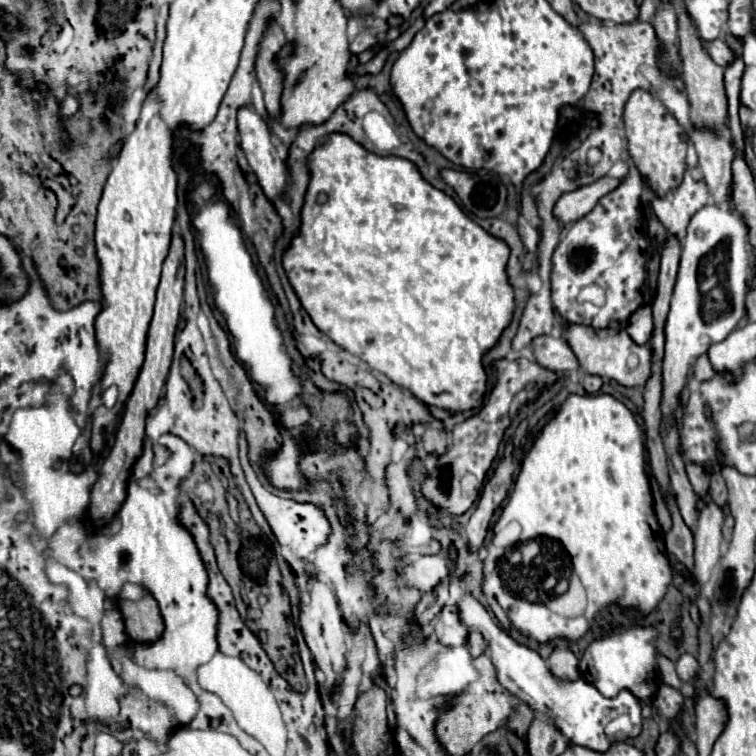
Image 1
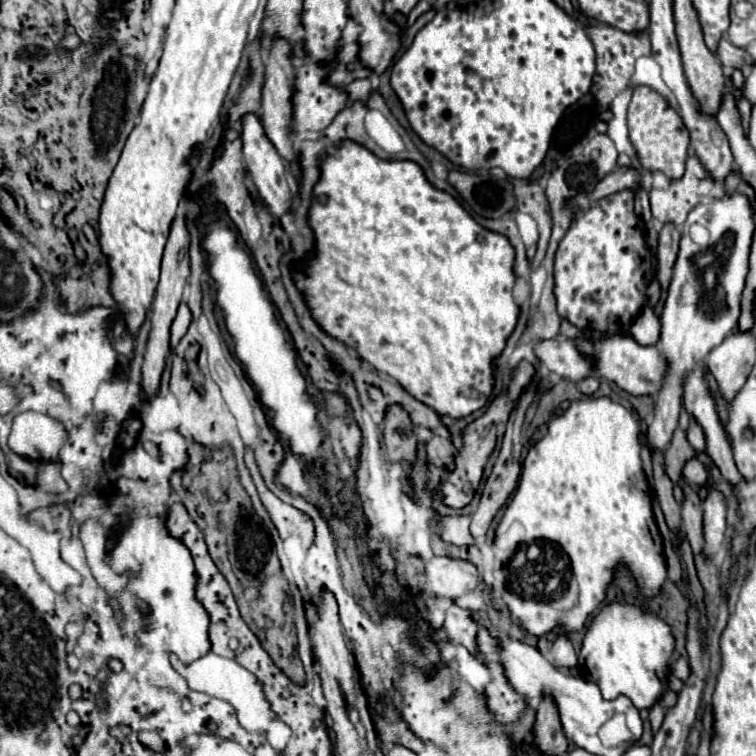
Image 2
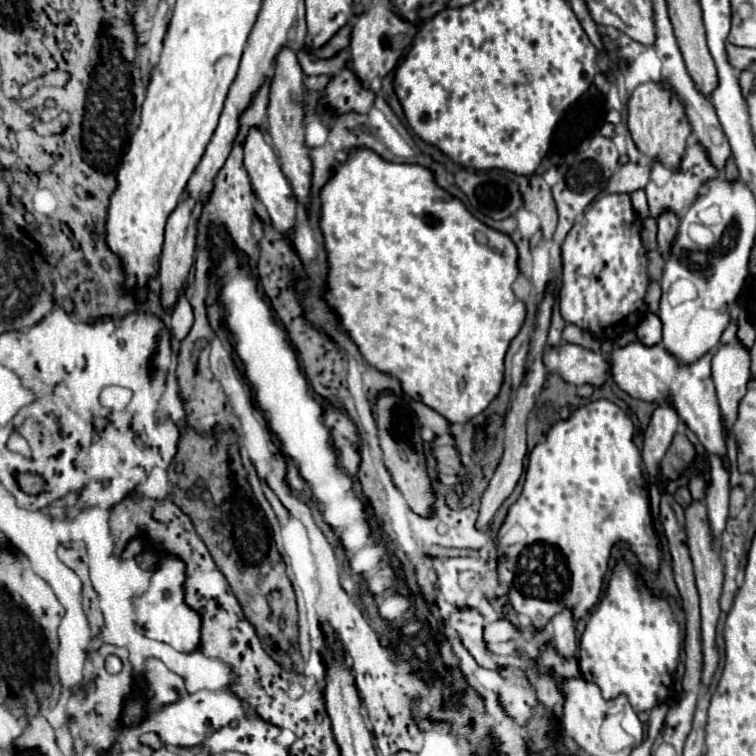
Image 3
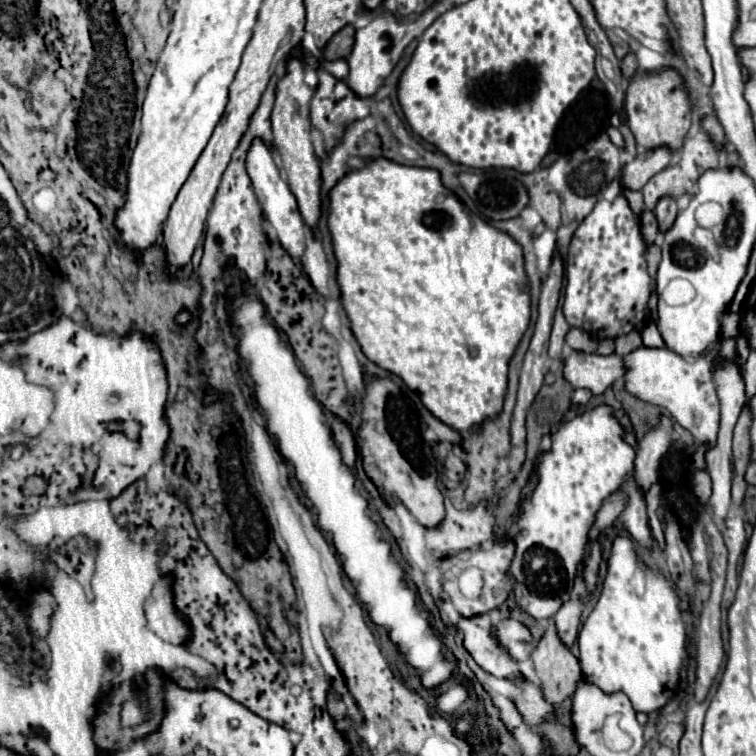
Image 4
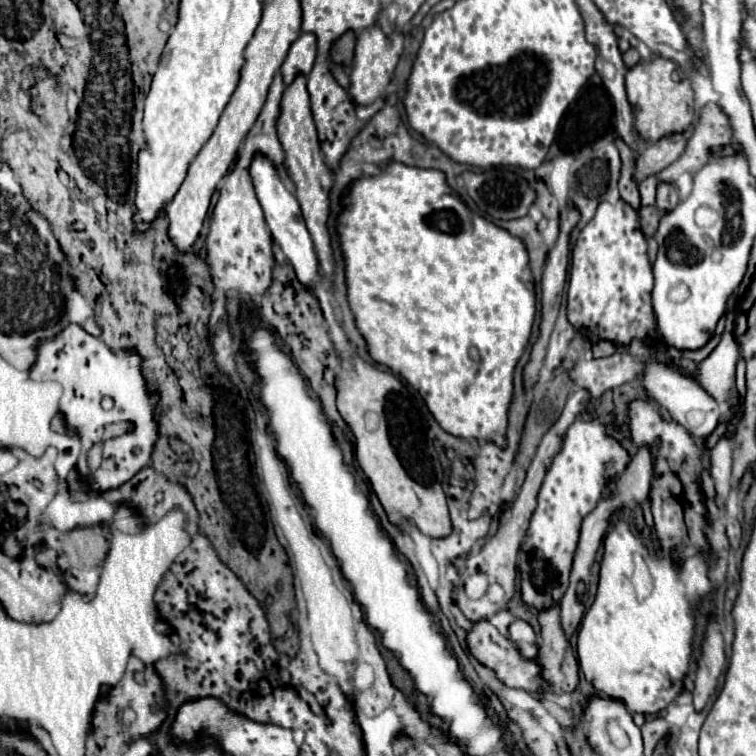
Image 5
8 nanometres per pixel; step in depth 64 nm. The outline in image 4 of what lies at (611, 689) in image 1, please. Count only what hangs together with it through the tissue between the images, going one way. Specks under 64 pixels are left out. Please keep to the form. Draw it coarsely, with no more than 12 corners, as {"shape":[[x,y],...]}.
{"shape":[[614,540],[578,634],[586,682],[650,714],[674,698],[686,630],[670,580]]}

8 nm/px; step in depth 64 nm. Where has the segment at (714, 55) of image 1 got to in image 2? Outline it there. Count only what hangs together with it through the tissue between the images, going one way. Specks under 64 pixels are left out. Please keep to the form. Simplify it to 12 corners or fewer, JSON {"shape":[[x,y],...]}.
{"shape":[[720,40],[718,62],[726,68],[744,68],[746,52]]}

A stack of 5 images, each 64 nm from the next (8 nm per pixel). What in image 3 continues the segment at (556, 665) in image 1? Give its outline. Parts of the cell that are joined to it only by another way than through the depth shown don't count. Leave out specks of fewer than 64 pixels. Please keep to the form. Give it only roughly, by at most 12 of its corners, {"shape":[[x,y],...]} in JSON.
{"shape":[[570,610],[554,620],[554,648],[564,658],[576,656],[576,622]]}

